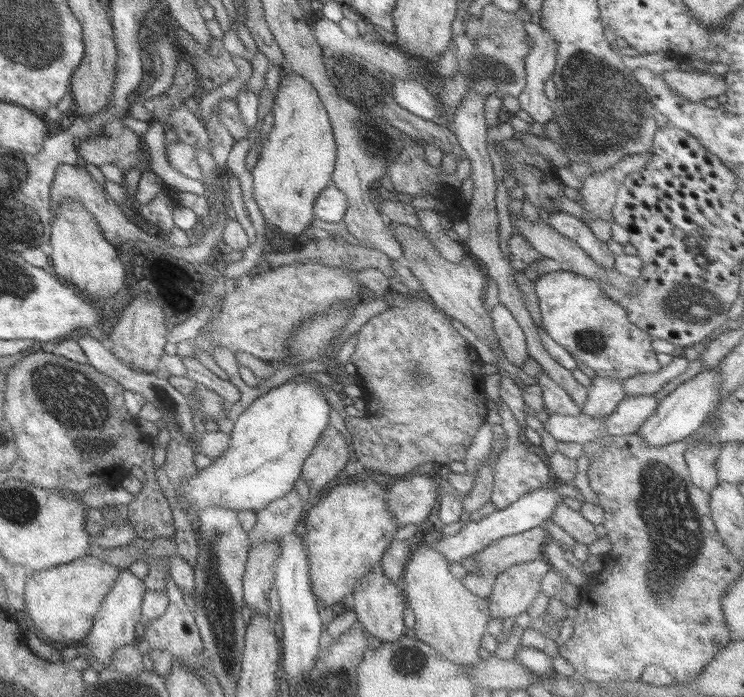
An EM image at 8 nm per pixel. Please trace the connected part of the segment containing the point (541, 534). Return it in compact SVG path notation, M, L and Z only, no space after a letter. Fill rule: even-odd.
M541 525L520 534L499 538L472 555L479 571L476 575L493 580L517 563L538 559L542 557L547 541L547 533Z

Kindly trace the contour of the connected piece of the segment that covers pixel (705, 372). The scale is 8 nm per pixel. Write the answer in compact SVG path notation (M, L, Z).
M718 366L701 368L694 377L677 385L672 392L659 398L655 410L639 425L634 432L647 446L665 446L672 442L683 441L694 434L712 412L718 399Z

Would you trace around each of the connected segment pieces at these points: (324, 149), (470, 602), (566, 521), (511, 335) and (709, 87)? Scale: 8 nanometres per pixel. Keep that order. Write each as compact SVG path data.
M283 71L279 74L279 89L275 93L271 112L273 113L272 127L266 129L267 138L262 142L257 154L257 162L250 173L252 197L264 221L269 224L272 234L289 240L307 229L307 225L311 222L315 197L331 184L330 176L333 171L336 146L326 110L322 108L317 92L301 77Z
M417 539L405 564L400 586L406 607L413 612L413 639L460 667L473 666L479 659L480 639L489 619L488 602L471 594L449 572L449 563L435 548Z
M561 501L553 508L550 520L574 542L589 546L597 540L594 525L587 522L578 511L571 510Z
M498 303L490 309L488 313L499 349L513 366L521 368L522 362L528 356L523 331L505 306Z
M675 68L661 73L667 89L689 103L702 103L725 92L725 78L709 72L681 72Z

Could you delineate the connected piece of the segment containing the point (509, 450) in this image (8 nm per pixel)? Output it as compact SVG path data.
M499 399L497 413L501 418L500 425L504 430L504 449L498 454L489 454L485 461L488 462L493 471L493 486L488 502L495 510L501 510L515 502L523 494L546 486L547 478L549 478L549 467L539 450L532 449L518 441L518 424L513 413L509 410L508 404L503 399Z

